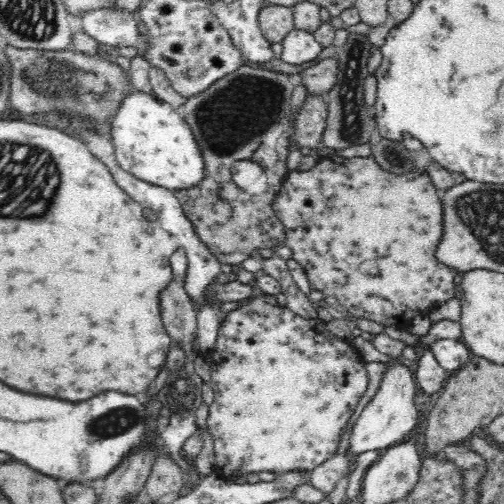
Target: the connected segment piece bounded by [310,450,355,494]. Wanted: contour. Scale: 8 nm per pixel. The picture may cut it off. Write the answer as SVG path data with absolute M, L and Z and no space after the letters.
M350 450L335 454L310 471L310 484L330 494L338 480L348 476L354 469L354 465L355 458Z

